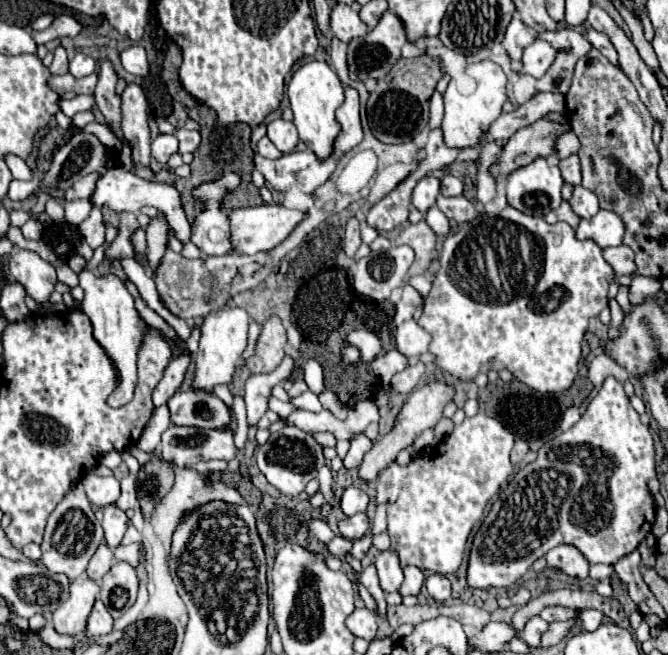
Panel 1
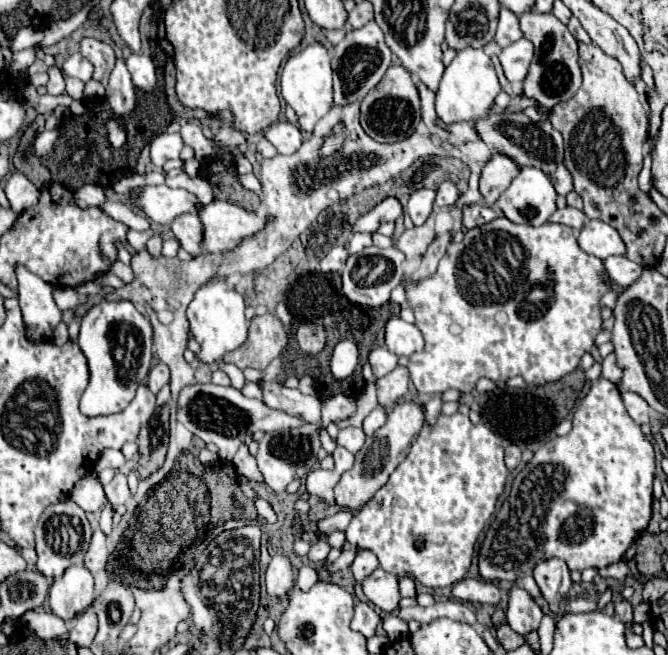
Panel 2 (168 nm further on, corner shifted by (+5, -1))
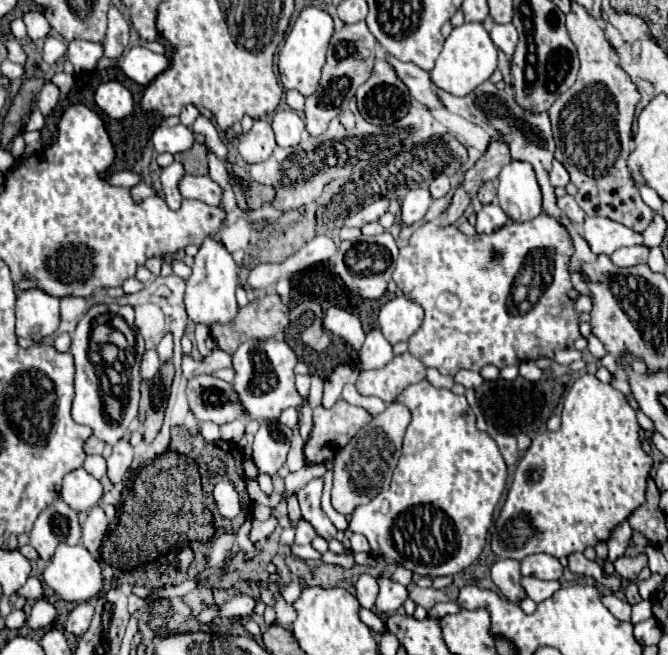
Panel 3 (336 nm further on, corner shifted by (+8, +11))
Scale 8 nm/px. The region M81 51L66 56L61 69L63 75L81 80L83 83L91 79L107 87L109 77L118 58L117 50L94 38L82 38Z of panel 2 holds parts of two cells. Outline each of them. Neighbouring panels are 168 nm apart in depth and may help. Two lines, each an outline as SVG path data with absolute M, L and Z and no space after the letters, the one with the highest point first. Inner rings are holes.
M83 37L80 44L81 55L93 64L94 71L92 79L100 82L104 87L107 87L111 71L118 58L118 54L115 55L117 50L91 37Z
M80 52L66 56L61 69L63 75L71 76L72 78L81 80L83 83L87 83L92 79L94 71L93 64L89 60L86 60Z

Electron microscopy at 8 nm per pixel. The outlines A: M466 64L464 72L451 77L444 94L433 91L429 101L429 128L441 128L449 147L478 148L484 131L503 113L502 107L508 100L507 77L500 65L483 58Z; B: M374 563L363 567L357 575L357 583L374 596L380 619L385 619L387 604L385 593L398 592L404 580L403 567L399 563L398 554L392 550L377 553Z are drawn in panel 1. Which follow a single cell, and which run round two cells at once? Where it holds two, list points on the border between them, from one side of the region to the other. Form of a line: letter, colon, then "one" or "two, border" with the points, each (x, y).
A: two, border (443, 94), (444, 112), (441, 118), (441, 127)
B: two, border (374, 562), (379, 586), (385, 592)

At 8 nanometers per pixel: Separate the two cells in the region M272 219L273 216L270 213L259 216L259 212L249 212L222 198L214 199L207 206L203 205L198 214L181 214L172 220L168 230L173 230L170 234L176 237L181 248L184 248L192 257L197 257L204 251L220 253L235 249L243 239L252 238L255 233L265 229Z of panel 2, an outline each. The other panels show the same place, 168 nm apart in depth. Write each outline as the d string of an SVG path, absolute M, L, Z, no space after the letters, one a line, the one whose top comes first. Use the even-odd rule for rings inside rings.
M223 198L203 205L198 215L203 226L202 246L211 253L235 249L243 239L252 238L273 219L270 213L259 216L259 212L249 212Z
M181 214L172 220L168 230L173 230L171 236L176 237L181 248L184 248L192 257L200 256L204 252L202 246L203 226L198 214Z

